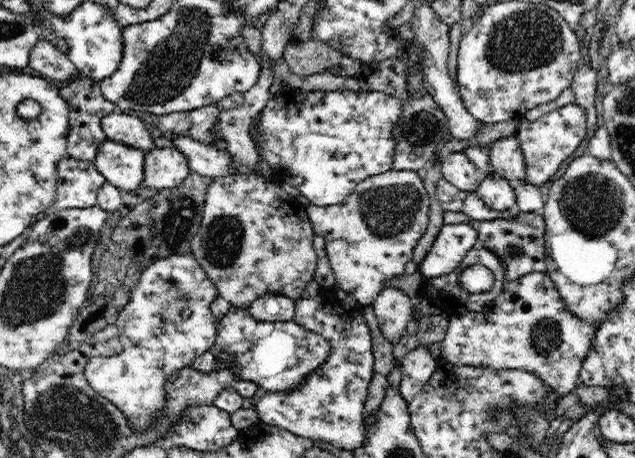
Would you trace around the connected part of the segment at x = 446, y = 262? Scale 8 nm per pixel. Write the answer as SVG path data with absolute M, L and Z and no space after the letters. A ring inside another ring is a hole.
M470 223L443 225L418 271L424 279L455 271L465 255L478 246L478 239L477 229Z

